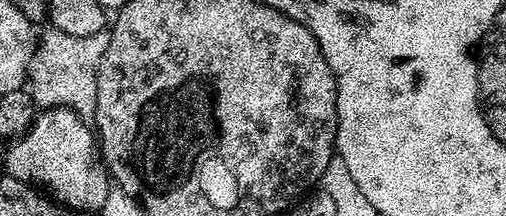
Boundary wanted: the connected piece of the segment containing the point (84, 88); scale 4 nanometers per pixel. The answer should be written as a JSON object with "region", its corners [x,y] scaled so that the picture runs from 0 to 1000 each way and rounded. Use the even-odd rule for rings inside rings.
{"region":[[[103,125],[91,139],[71,194],[57,319],[53,426],[65,444],[67,491],[83,509],[146,505],[162,542],[182,546],[192,514],[192,315],[204,236],[211,236],[213,148],[158,176]]]}

